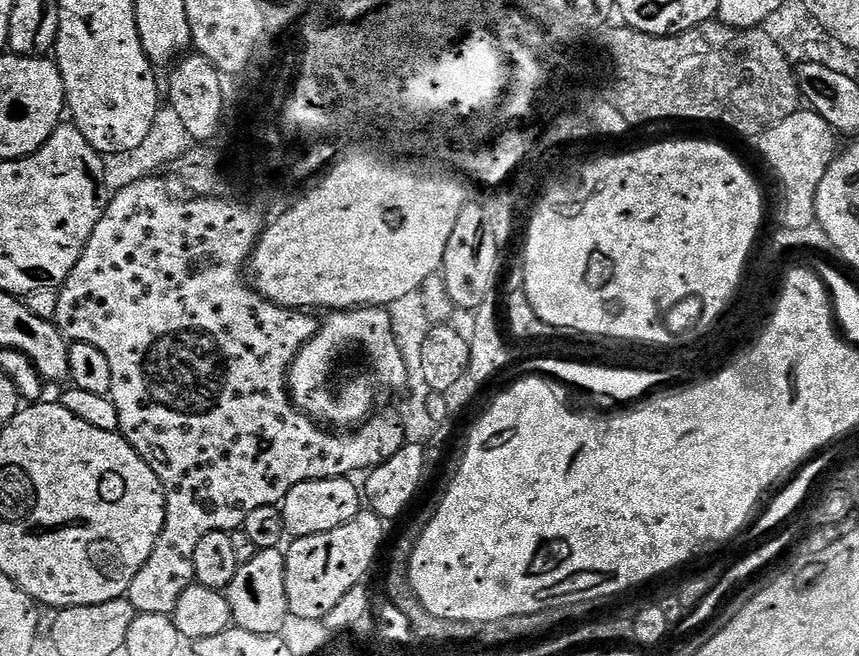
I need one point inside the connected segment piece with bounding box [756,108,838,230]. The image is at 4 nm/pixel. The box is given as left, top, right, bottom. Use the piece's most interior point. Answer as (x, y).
(800, 149)

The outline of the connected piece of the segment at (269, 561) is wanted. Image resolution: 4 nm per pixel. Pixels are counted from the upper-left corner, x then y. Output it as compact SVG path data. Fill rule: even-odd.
M262 548L250 558L250 562L240 565L238 574L234 574L234 582L226 590L233 625L242 630L250 630L250 634L280 634L285 630L284 623L290 620L288 603L286 602L286 562L284 552L280 548Z

